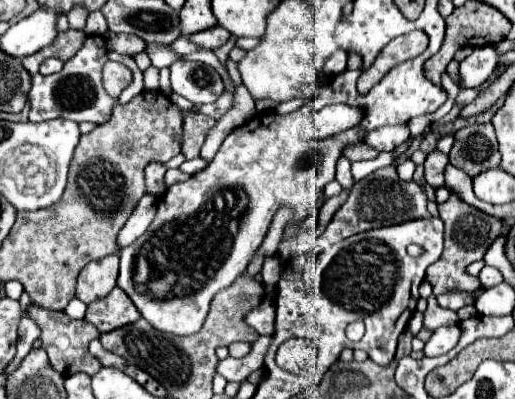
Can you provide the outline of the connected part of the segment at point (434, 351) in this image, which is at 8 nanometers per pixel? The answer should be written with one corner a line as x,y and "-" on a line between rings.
447,325
447,327
439,327
433,331
431,339
425,343
423,353
427,357
439,357
443,353
449,353
457,341
461,337
461,329
457,325

